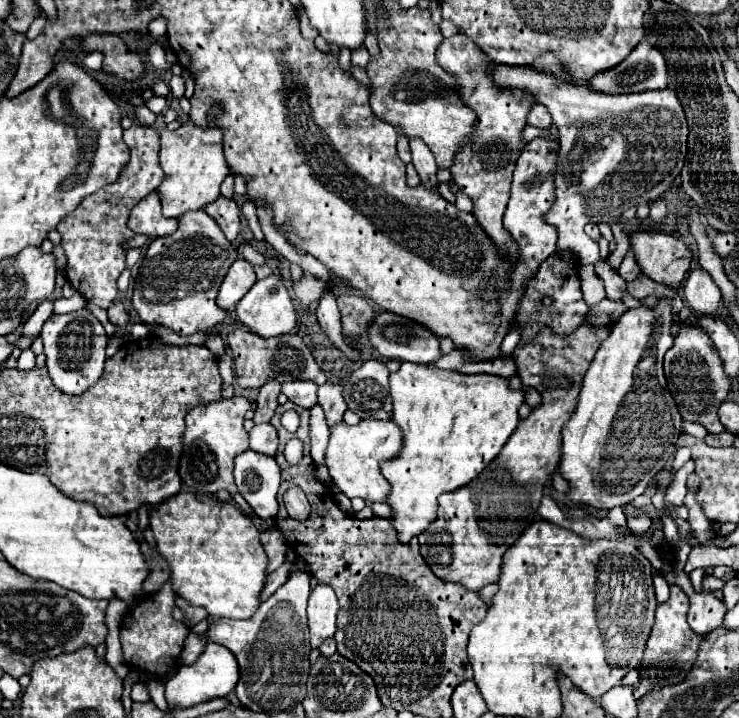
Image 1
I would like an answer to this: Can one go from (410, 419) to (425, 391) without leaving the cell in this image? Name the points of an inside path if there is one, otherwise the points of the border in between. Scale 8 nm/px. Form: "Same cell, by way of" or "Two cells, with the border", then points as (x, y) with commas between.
Same cell, by way of (420, 406)

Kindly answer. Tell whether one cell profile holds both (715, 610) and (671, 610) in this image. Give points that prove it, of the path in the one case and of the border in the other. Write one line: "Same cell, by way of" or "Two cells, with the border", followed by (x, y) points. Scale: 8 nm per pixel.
Two cells, with the border (670, 584), (679, 585), (688, 594), (690, 608), (687, 614), (687, 622), (690, 629), (696, 635), (701, 636)

